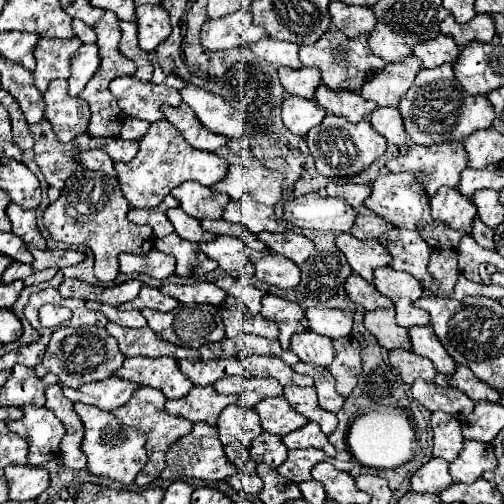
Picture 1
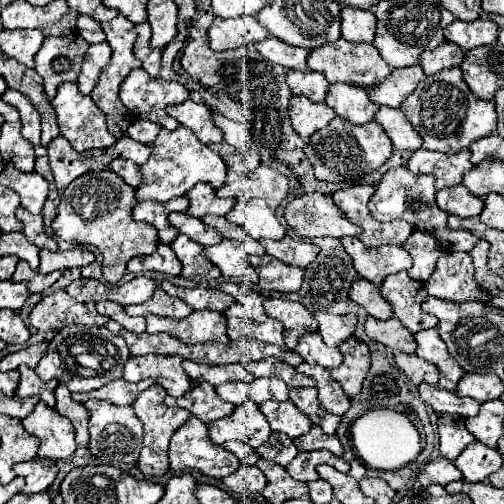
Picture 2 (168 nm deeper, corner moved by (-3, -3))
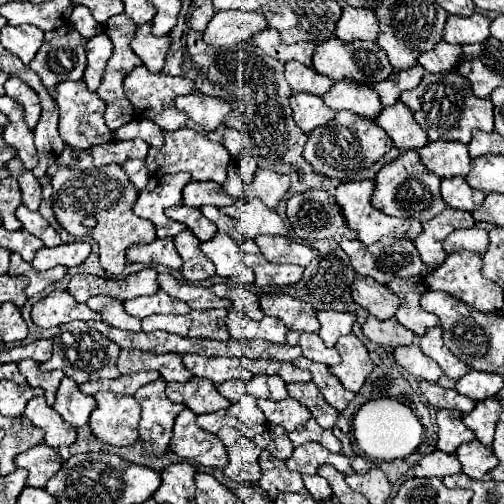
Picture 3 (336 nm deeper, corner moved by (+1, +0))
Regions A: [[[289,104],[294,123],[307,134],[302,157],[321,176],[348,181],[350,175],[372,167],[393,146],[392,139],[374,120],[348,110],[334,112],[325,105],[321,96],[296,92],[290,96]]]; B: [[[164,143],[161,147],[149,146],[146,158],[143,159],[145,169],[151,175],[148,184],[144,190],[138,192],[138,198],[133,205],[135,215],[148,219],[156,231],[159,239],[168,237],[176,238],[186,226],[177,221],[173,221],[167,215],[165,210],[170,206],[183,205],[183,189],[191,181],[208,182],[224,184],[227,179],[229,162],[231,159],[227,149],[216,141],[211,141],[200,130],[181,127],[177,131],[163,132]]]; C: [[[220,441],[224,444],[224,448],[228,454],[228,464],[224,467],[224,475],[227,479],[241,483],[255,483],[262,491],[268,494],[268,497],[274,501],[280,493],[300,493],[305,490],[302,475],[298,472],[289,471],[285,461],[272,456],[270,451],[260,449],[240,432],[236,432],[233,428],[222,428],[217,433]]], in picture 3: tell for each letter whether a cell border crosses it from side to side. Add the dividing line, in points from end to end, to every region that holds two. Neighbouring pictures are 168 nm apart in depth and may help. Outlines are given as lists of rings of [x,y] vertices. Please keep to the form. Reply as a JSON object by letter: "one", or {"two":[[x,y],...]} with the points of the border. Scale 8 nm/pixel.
{"A":{"two":[[336,112],[330,120],[316,126],[307,134]]},"B":{"two":[[151,176],[184,171],[189,174],[192,180]]},"C":{"two":[[263,450],[257,458],[260,470],[257,484]]}}

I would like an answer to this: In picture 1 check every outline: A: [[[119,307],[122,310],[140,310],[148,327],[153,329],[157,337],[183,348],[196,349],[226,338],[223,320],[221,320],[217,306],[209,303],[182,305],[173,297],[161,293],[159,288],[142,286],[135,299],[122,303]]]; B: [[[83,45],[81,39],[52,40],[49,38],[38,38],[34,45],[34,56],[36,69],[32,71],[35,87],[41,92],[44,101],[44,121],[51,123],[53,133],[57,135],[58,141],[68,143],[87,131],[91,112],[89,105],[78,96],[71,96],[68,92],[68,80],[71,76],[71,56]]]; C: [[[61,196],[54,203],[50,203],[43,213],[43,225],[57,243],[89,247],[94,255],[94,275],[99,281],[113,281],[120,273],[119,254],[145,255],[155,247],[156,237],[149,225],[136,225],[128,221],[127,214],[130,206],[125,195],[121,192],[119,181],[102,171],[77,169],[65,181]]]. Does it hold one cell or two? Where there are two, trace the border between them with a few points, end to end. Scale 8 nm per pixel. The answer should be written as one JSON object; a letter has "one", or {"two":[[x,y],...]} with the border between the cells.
{"A":{"two":[[180,304],[168,311],[155,310],[148,307],[140,310]]},"B":{"two":[[67,80],[64,78],[54,78],[42,94]]},"C":"one"}

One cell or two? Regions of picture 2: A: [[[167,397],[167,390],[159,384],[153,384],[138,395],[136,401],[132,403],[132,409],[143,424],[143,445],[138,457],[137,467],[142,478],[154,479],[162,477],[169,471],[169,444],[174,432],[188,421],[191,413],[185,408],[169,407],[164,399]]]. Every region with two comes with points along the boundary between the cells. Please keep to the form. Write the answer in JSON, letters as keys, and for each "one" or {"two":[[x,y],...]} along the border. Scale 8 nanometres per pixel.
{"A":"one"}

